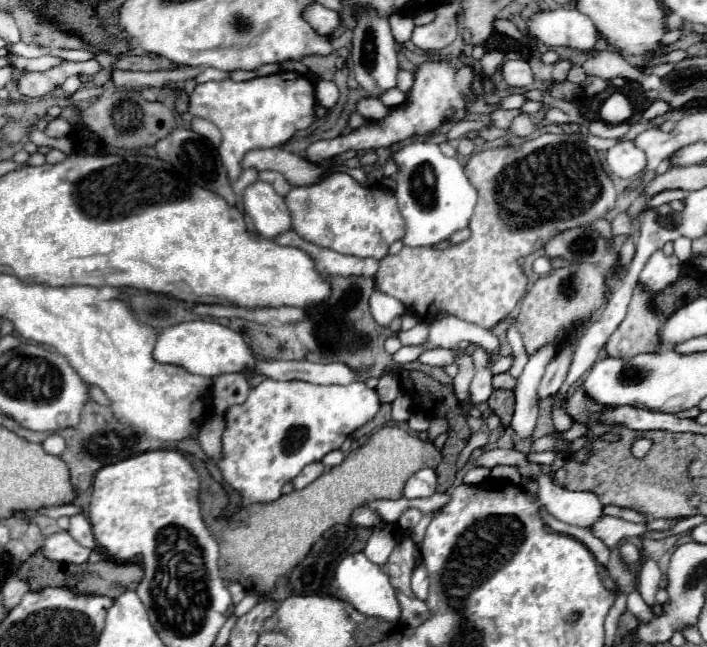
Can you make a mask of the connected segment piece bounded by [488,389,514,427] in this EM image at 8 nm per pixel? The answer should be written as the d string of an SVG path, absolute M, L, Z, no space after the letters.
M504 389L504 395L500 395L500 397L492 395L488 399L488 405L490 405L492 411L496 411L500 415L502 425L508 427L510 425L510 419L512 419L512 413L514 413L514 393Z

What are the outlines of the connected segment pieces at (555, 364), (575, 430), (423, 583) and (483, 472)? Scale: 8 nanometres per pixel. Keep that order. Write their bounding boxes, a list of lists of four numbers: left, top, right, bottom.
[[538,347,574,399],[558,421,590,443],[412,563,428,601],[464,467,490,485]]

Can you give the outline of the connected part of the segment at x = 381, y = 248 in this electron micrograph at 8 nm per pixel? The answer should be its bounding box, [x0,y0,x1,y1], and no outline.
[284,173,406,259]

